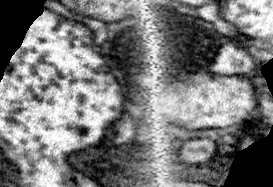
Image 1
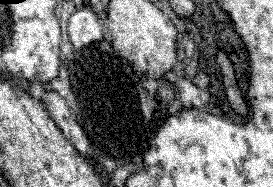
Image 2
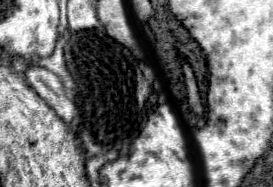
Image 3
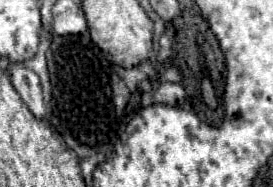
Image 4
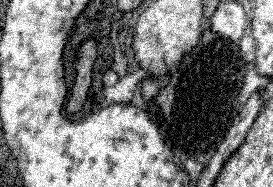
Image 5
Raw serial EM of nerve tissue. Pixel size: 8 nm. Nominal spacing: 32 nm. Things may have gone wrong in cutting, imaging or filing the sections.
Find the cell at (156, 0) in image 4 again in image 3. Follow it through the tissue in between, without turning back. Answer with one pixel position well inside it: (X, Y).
(142, 6)

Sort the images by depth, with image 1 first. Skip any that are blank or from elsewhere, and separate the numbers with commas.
1, 4, 3, 2, 5

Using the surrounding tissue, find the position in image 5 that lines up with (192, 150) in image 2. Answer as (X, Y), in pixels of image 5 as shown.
(123, 146)

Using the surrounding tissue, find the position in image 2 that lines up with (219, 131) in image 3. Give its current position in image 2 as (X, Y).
(265, 126)

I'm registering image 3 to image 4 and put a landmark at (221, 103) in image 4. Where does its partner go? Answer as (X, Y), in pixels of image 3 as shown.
(205, 106)

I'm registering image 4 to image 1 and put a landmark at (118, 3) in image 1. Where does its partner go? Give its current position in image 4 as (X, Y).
(60, 161)

